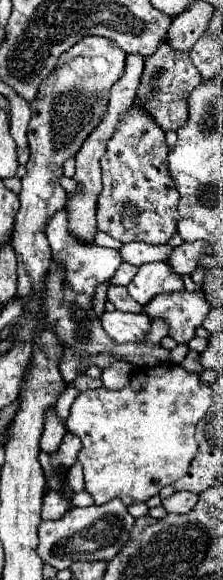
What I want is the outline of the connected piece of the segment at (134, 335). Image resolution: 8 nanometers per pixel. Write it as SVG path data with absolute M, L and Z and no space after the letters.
M119 310L105 312L101 316L103 330L117 344L143 342L151 328L151 318L147 314L125 314Z

